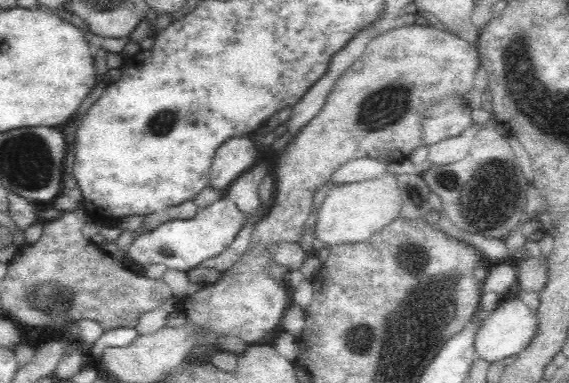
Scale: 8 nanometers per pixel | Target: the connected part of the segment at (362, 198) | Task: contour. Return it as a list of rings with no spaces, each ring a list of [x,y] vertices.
[[[389,172],[367,182],[349,182],[331,187],[317,211],[314,235],[329,246],[367,240],[381,228],[400,218],[402,196],[397,177]]]

